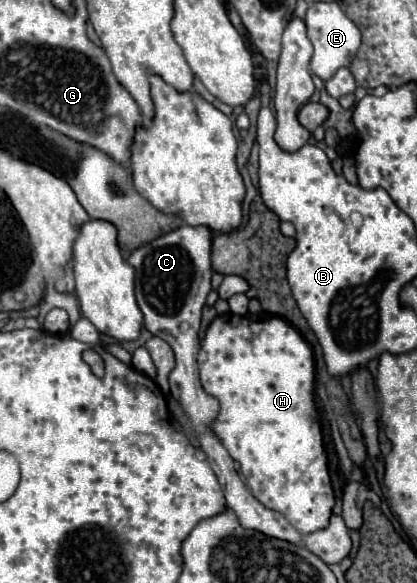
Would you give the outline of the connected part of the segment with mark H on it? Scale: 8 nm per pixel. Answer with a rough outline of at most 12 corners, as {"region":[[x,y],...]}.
{"region":[[217,315],[213,431],[303,535],[335,497],[313,353],[279,317]]}

